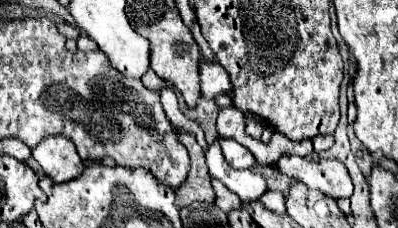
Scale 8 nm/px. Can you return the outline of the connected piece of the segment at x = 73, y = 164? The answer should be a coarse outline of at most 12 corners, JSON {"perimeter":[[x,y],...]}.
{"perimeter":[[62,134],[44,138],[32,156],[54,182],[78,178],[84,162]]}

